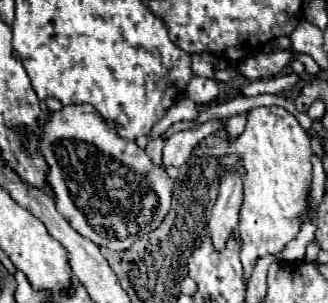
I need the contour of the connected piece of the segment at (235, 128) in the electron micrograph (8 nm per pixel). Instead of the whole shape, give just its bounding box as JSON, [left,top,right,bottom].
[226,113,246,137]

